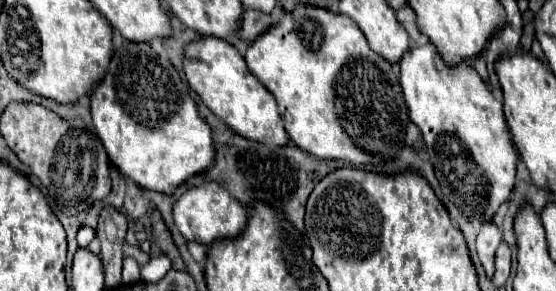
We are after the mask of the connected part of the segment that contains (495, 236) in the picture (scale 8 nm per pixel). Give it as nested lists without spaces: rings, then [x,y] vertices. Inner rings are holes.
[[[482,222],[480,232],[478,232],[478,240],[476,240],[476,250],[478,250],[478,258],[480,258],[482,266],[490,274],[494,270],[494,252],[500,242],[502,242],[500,228],[494,222]]]

